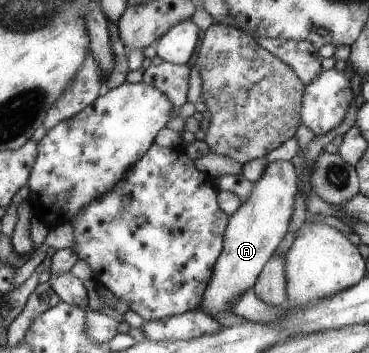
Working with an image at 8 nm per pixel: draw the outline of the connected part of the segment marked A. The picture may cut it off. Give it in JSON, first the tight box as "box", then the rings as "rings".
{"box":[200,159,300,317],"rings":[[[281,159],[269,162],[263,177],[254,184],[251,198],[230,216],[223,252],[215,262],[214,273],[203,294],[200,310],[211,317],[218,312],[229,312],[237,299],[254,288],[259,274],[275,254],[290,226],[294,194],[300,186],[297,168],[290,161]]]}

